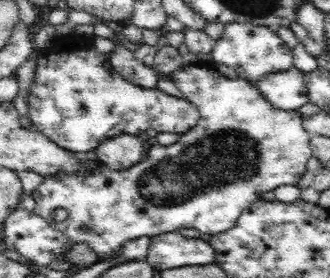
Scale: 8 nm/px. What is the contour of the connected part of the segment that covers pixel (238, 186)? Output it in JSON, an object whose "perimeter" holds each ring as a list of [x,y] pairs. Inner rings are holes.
{"perimeter":[[[183,64],[178,71],[169,74],[168,78],[174,82],[174,85],[178,88],[178,92],[182,93],[182,97],[199,110],[201,119],[196,127],[192,127],[184,134],[178,134],[178,139],[176,139],[172,145],[160,145],[159,143],[151,145],[145,160],[142,159],[142,161],[138,162],[136,165],[124,169],[122,172],[110,171],[104,164],[95,163],[93,166],[95,167],[93,170],[95,171],[94,174],[92,174],[92,172],[90,174],[88,174],[88,172],[81,172],[80,174],[73,174],[72,176],[64,176],[61,174],[60,176],[42,181],[32,194],[33,198],[36,200],[36,207],[34,209],[36,214],[41,215],[54,228],[62,231],[74,244],[88,243],[90,248],[96,252],[98,258],[108,257],[114,250],[123,246],[126,241],[136,240],[140,237],[148,237],[151,239],[162,233],[176,232],[176,230],[180,228],[194,229],[194,231],[197,231],[202,235],[219,235],[234,227],[234,224],[241,217],[242,211],[246,211],[252,203],[256,203],[258,200],[262,199],[264,193],[274,191],[274,189],[280,187],[280,185],[297,186],[307,172],[306,165],[313,156],[311,149],[312,134],[304,129],[303,120],[296,110],[282,110],[276,108],[257,91],[257,88],[252,82],[242,77],[237,79],[228,78],[208,64]],[[55,209],[66,209],[68,218],[62,222],[55,222],[52,220],[52,213],[54,213]],[[85,225],[88,225],[88,228],[90,228],[90,233],[82,233],[79,231],[79,227]]]}

